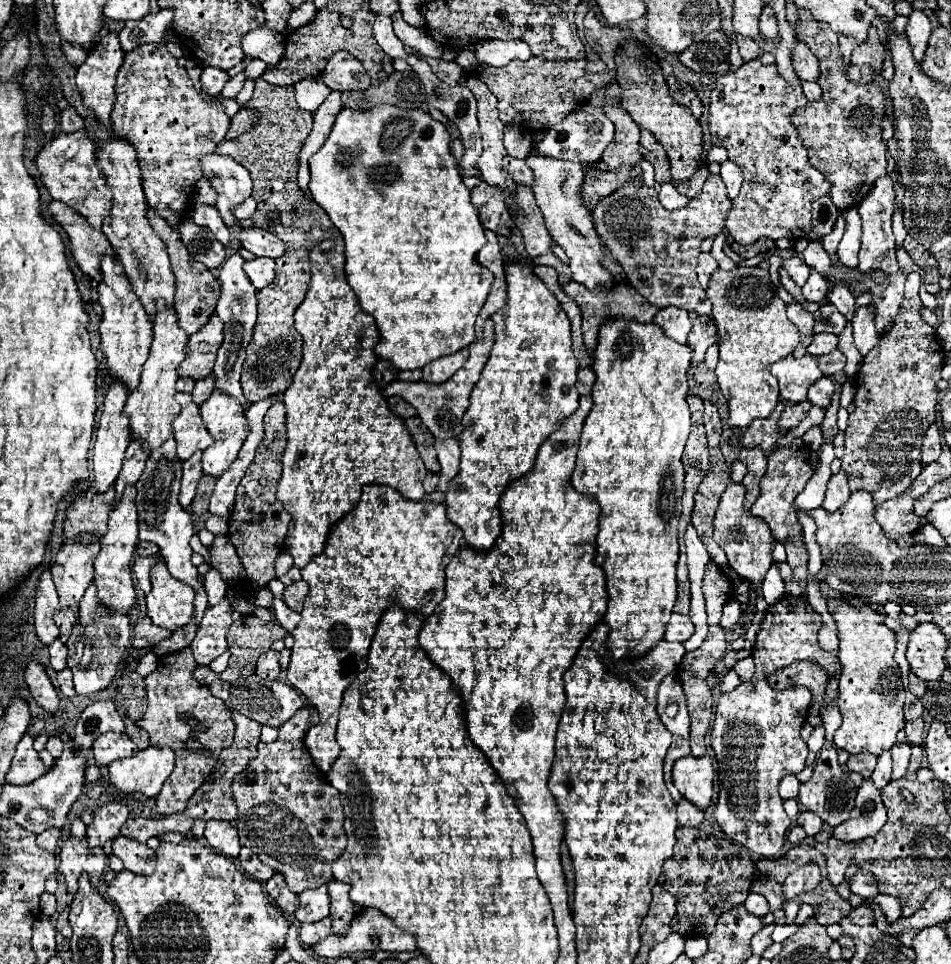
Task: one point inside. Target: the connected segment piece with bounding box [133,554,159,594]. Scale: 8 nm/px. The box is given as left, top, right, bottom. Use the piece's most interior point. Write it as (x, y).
(142, 567)

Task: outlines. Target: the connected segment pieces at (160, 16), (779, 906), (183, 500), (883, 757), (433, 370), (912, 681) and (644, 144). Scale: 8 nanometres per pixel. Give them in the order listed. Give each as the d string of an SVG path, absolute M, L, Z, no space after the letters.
M159 10L157 14L149 14L147 18L143 18L143 22L125 22L125 28L119 32L119 42L121 42L123 52L131 52L147 42L155 42L155 44L163 42L171 22L173 22L173 10Z
M755 860L755 868L757 868L757 874L753 878L753 892L757 894L763 894L769 902L769 908L771 912L775 910L785 910L785 918L787 922L793 922L797 912L799 912L799 906L793 904L793 902L785 902L783 896L781 896L781 888L779 884L783 882L783 878L793 870L791 866L779 866L775 864L777 860Z
M195 452L187 462L183 462L183 478L181 478L181 492L179 492L179 504L183 508L189 508L201 474L203 474L201 472L201 452Z
M885 750L877 756L877 766L871 774L871 780L879 790L883 790L891 782L891 752Z
M463 348L463 350L459 350L451 356L433 360L423 368L423 378L421 380L427 382L427 384L443 384L465 364L467 358L469 358L469 352L467 352L467 348Z
M909 672L909 690L911 690L917 698L921 698L921 696L925 694L925 688L927 688L927 684L925 684L921 678L917 678L913 672Z
M641 128L641 154L645 160L649 160L655 168L655 180L657 182L669 182L671 174L669 174L669 160L665 156L665 148L657 142L657 138L653 134L649 134L645 128Z

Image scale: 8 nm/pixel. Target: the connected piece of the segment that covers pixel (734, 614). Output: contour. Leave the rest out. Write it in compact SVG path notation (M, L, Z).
M729 598L727 604L723 606L723 616L721 616L721 628L731 630L741 618L741 604L737 598Z

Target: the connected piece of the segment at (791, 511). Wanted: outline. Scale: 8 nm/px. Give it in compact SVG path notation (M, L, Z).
M801 438L793 440L791 444L779 448L775 454L771 454L767 458L767 462L769 462L767 472L761 480L761 494L751 508L751 514L765 520L771 528L773 538L781 544L785 544L789 540L803 540L803 526L797 518L797 510L793 508L793 504L795 504L797 494L805 488L807 480L813 476L813 468L809 466L807 458L809 458L809 448Z

